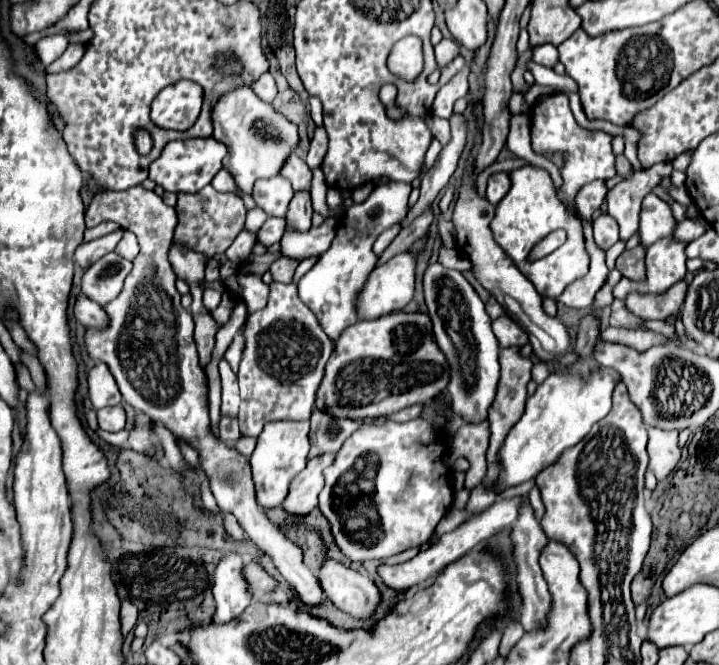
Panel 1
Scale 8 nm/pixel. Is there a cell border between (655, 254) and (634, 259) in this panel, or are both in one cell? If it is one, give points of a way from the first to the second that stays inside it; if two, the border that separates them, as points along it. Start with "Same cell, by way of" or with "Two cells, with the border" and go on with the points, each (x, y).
Two cells, with the border (623, 276), (631, 280), (642, 280), (644, 278), (646, 274), (646, 248)

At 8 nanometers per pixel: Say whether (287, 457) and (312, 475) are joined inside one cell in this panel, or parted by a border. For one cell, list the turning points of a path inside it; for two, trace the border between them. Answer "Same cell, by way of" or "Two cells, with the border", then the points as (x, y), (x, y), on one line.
Two cells, with the border (282, 506), (284, 499), (288, 496), (292, 479), (306, 468), (307, 460)

